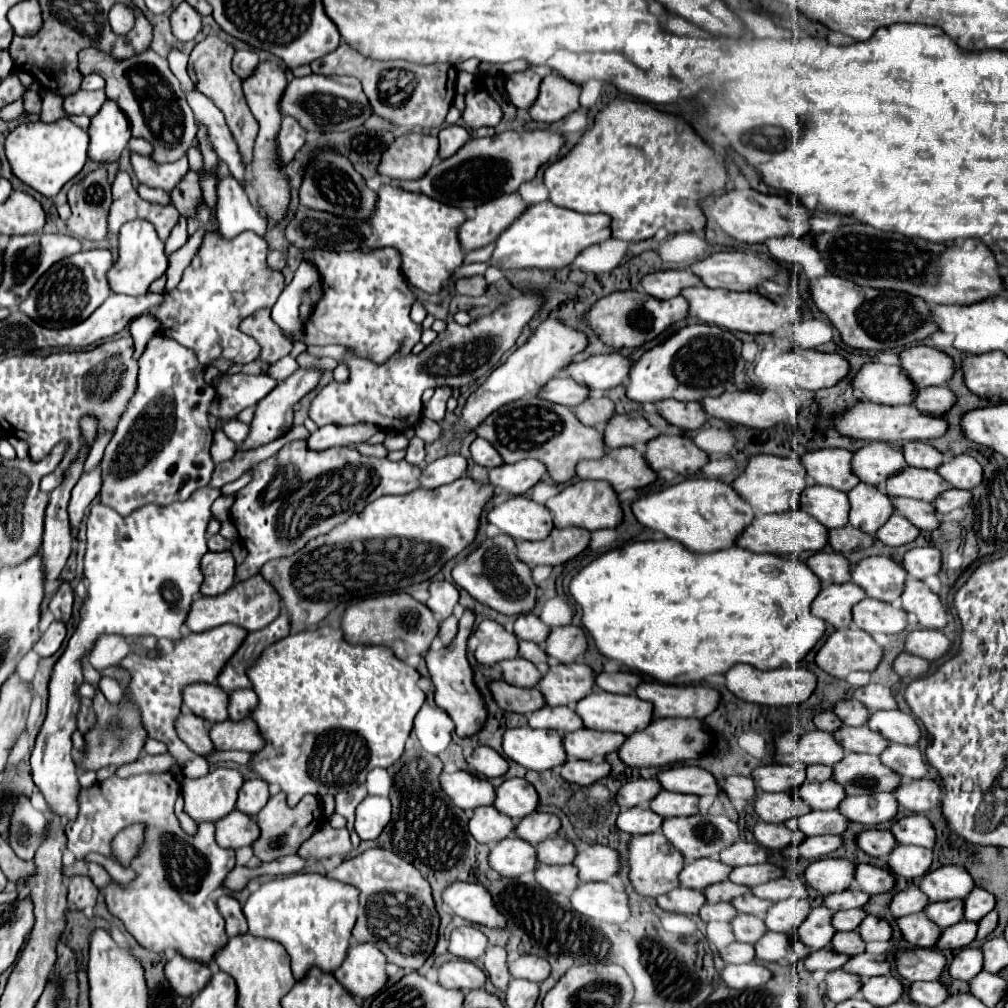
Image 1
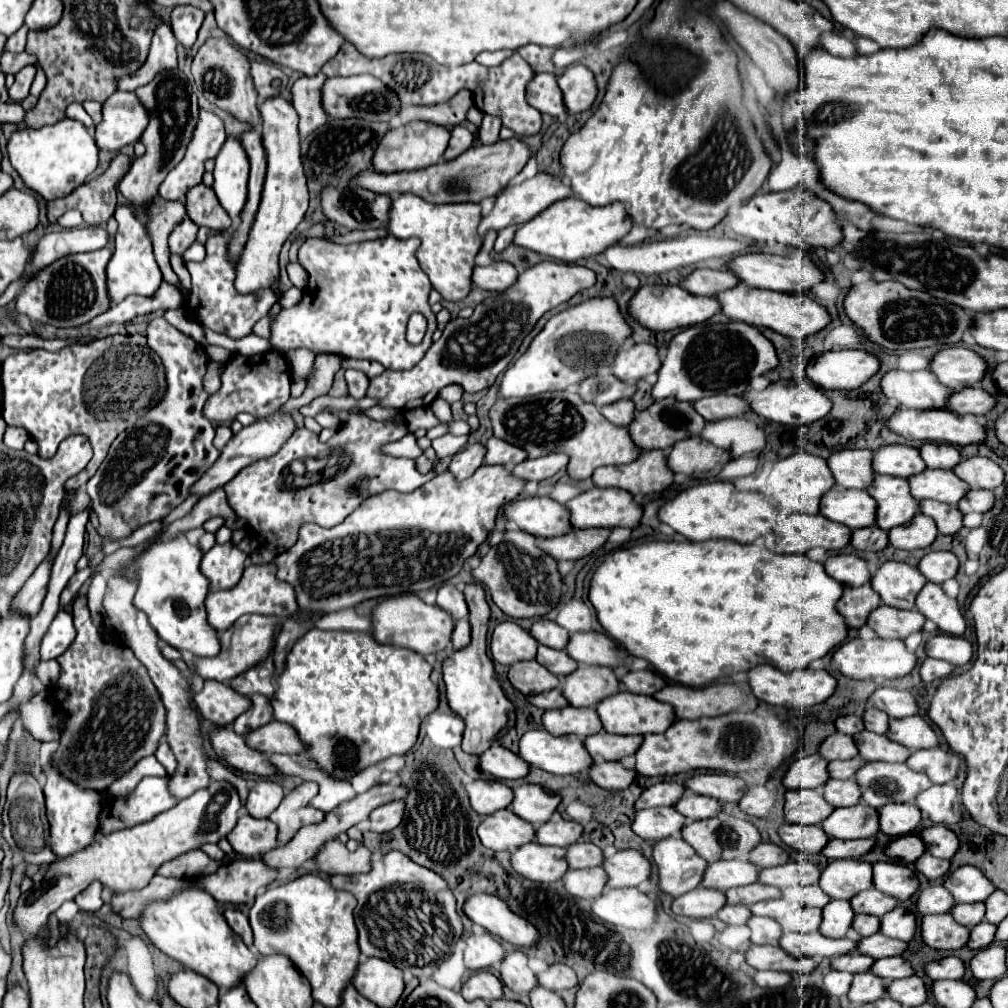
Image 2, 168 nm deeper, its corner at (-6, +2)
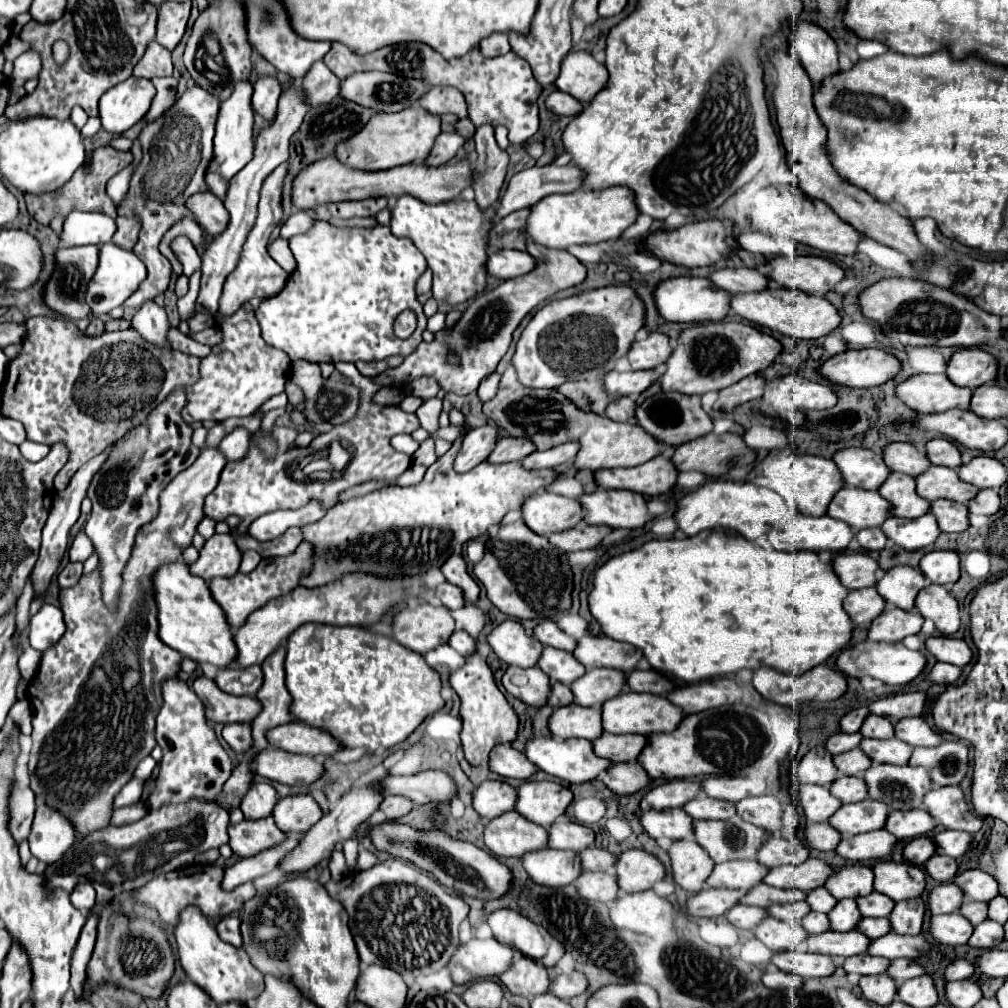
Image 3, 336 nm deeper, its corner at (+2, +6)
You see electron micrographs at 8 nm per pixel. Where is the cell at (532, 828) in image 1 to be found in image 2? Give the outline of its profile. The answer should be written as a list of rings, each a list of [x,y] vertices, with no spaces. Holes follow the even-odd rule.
[[[551,818],[549,822],[541,824],[535,832],[535,838],[539,844],[547,846],[561,846],[567,848],[569,844],[577,842],[581,838],[581,824],[573,820],[563,820],[563,818]]]

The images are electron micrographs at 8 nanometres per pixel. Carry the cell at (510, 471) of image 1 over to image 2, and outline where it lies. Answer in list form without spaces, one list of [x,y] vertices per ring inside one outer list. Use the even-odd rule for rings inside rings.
[[[549,454],[543,458],[535,458],[535,460],[523,460],[521,464],[511,468],[511,474],[515,478],[521,480],[545,480],[555,476],[559,470],[563,470],[567,466],[567,456],[563,454]]]

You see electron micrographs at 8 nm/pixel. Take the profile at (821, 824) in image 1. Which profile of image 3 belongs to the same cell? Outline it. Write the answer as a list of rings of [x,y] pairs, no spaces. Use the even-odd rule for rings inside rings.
[[[863,800],[855,804],[843,804],[835,816],[831,816],[831,824],[841,834],[863,834],[871,830],[879,830],[885,826],[889,816],[889,808],[877,800]]]

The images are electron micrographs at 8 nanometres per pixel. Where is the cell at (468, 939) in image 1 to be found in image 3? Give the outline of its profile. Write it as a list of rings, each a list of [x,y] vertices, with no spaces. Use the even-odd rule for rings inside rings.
[[[469,940],[451,956],[447,968],[453,984],[471,984],[475,980],[501,976],[513,962],[513,948],[491,940]]]

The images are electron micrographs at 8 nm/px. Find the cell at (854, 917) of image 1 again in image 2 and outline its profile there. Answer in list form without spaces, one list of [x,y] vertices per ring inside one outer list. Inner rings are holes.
[[[855,914],[853,930],[859,936],[871,936],[871,934],[875,934],[879,930],[879,918],[875,918],[871,914]]]

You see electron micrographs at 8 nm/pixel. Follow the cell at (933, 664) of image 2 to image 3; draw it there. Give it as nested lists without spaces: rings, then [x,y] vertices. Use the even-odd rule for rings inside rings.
[[[937,662],[929,672],[929,680],[933,680],[935,684],[955,684],[959,676],[961,676],[961,668],[947,662]]]

